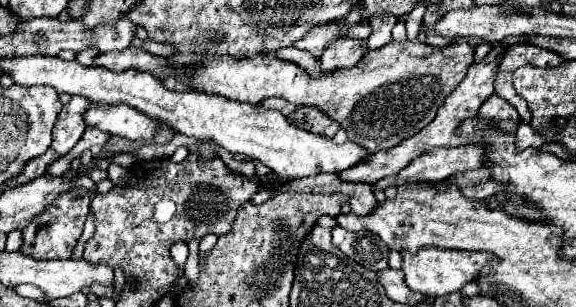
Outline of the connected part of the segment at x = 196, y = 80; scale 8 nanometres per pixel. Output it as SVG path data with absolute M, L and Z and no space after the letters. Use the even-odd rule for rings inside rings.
M419 40L389 42L367 52L353 68L319 72L319 76L311 76L301 66L279 60L277 56L205 56L205 60L199 64L175 68L169 66L167 58L149 54L141 48L101 52L93 58L93 64L105 66L113 72L133 68L139 72L149 70L157 78L185 78L195 90L225 96L235 102L259 104L265 98L279 96L297 106L311 104L347 128L351 142L357 142L371 152L379 152L411 138L435 118L437 110L443 106L443 100L465 78L467 68L473 62L473 52L475 50L463 40L457 40L443 50L433 50L429 44Z

